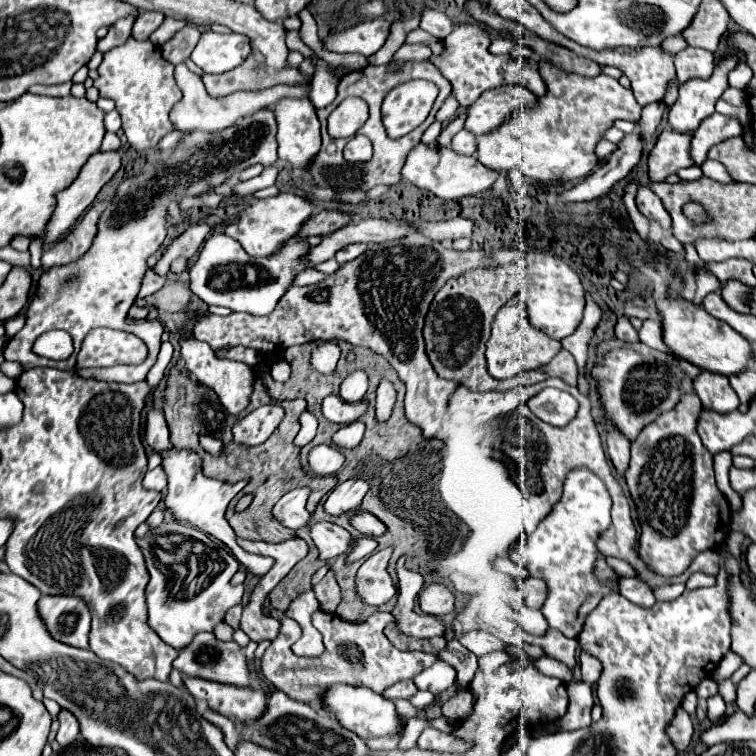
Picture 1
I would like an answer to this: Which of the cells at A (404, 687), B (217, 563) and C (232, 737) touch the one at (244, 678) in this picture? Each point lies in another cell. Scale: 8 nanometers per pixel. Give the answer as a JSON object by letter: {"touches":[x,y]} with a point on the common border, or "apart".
{"A":"apart","B":{"touches":[194,637]},"C":"apart"}

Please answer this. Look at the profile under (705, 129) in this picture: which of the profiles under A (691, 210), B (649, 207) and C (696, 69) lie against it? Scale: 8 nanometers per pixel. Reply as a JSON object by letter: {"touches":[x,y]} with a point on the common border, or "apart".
{"A":"apart","B":"apart","C":"apart"}

